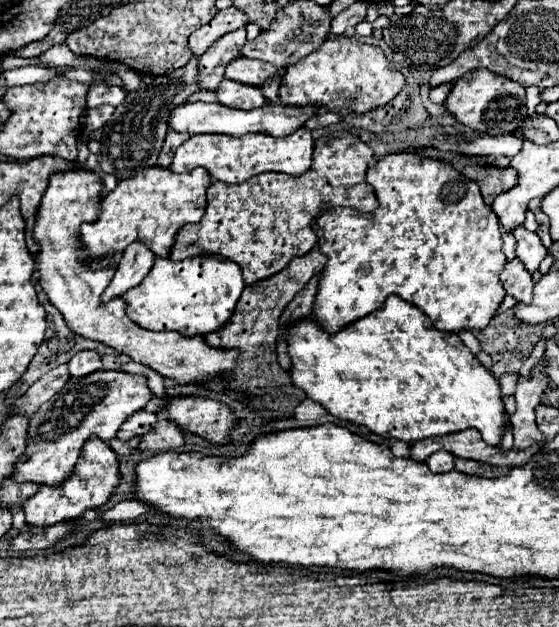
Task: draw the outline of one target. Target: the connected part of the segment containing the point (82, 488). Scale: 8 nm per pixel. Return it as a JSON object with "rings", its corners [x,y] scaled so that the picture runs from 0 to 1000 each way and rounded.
{"rings":[[[163,695],[148,711],[141,737],[134,740],[134,750],[127,753],[127,759],[120,759],[116,769],[109,769],[106,775],[73,772],[70,785],[41,801],[41,817],[45,817],[48,833],[59,839],[91,839],[91,836],[134,829],[141,826],[145,817],[184,807],[191,794],[206,785],[209,772],[213,772],[209,724],[199,718],[191,705]]]}

